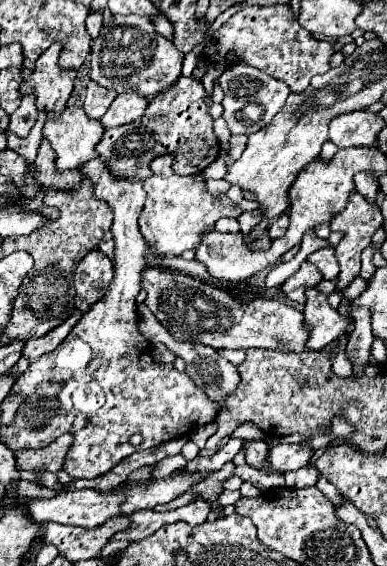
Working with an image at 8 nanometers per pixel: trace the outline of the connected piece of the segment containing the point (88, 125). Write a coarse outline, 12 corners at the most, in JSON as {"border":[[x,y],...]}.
{"border":[[83,108],[47,118],[57,170],[99,158],[105,128]]}

